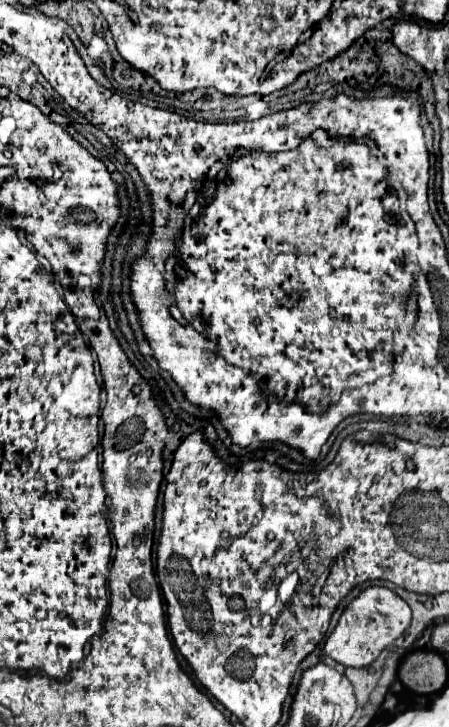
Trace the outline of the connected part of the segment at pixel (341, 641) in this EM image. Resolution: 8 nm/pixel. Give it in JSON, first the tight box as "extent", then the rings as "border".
{"extent":[324,586,412,666],"border":[[[370,586],[344,608],[334,632],[324,644],[324,652],[344,666],[370,666],[378,654],[410,626],[410,620],[412,612],[398,594],[384,586]]]}

